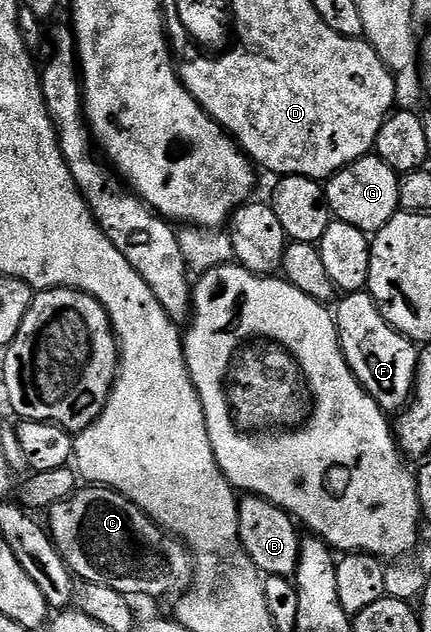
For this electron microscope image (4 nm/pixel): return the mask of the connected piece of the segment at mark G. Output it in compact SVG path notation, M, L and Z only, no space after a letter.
M377 155L357 159L352 165L334 173L326 182L327 205L338 220L357 227L368 235L379 232L389 219L400 212L398 189L400 174L394 173Z

